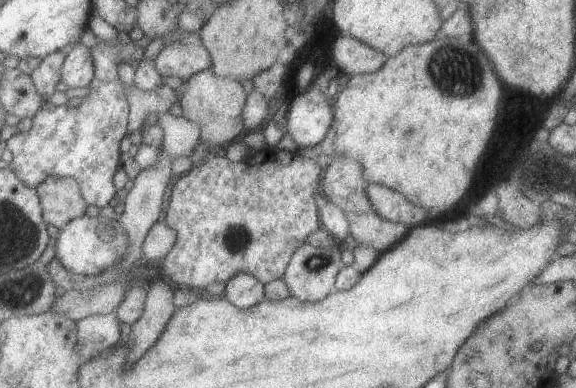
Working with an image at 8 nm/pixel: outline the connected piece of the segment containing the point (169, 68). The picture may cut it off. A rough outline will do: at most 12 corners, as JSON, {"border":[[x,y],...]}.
{"border":[[199,31],[167,44],[156,64],[164,79],[187,82],[213,68]]}

